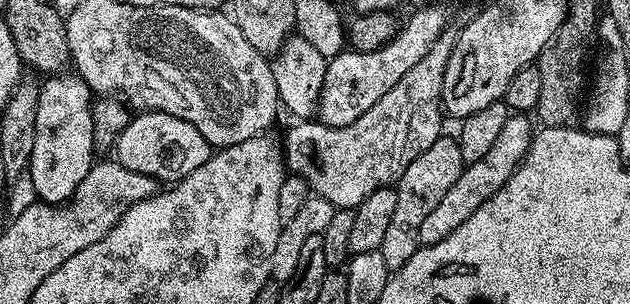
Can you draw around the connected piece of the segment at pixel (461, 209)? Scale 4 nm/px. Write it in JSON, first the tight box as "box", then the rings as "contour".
{"box":[420,115,531,245],"contour":[[[527,115],[508,116],[505,127],[501,127],[501,135],[497,135],[489,152],[477,159],[477,163],[464,164],[457,183],[453,183],[453,187],[449,187],[449,191],[441,195],[441,203],[437,203],[437,207],[433,207],[433,211],[429,211],[428,217],[421,222],[420,245],[439,243],[441,239],[445,239],[445,235],[453,235],[453,231],[457,231],[457,227],[461,227],[461,223],[465,223],[465,219],[469,219],[469,215],[473,215],[473,211],[481,207],[481,203],[488,201],[507,182],[509,175],[513,175],[515,168],[525,159],[531,146],[531,119]]]}

